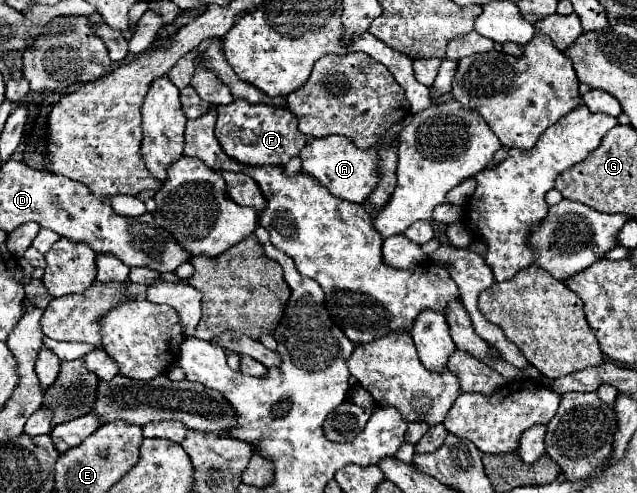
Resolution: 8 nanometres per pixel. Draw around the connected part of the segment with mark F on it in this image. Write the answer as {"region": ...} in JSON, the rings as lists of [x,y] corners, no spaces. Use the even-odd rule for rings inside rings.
{"region":[[[243,99],[233,101],[229,105],[217,107],[217,125],[215,125],[215,137],[223,151],[247,165],[281,165],[293,159],[303,145],[307,143],[307,137],[297,129],[297,117],[287,107],[273,107],[273,105],[251,105]]]}

